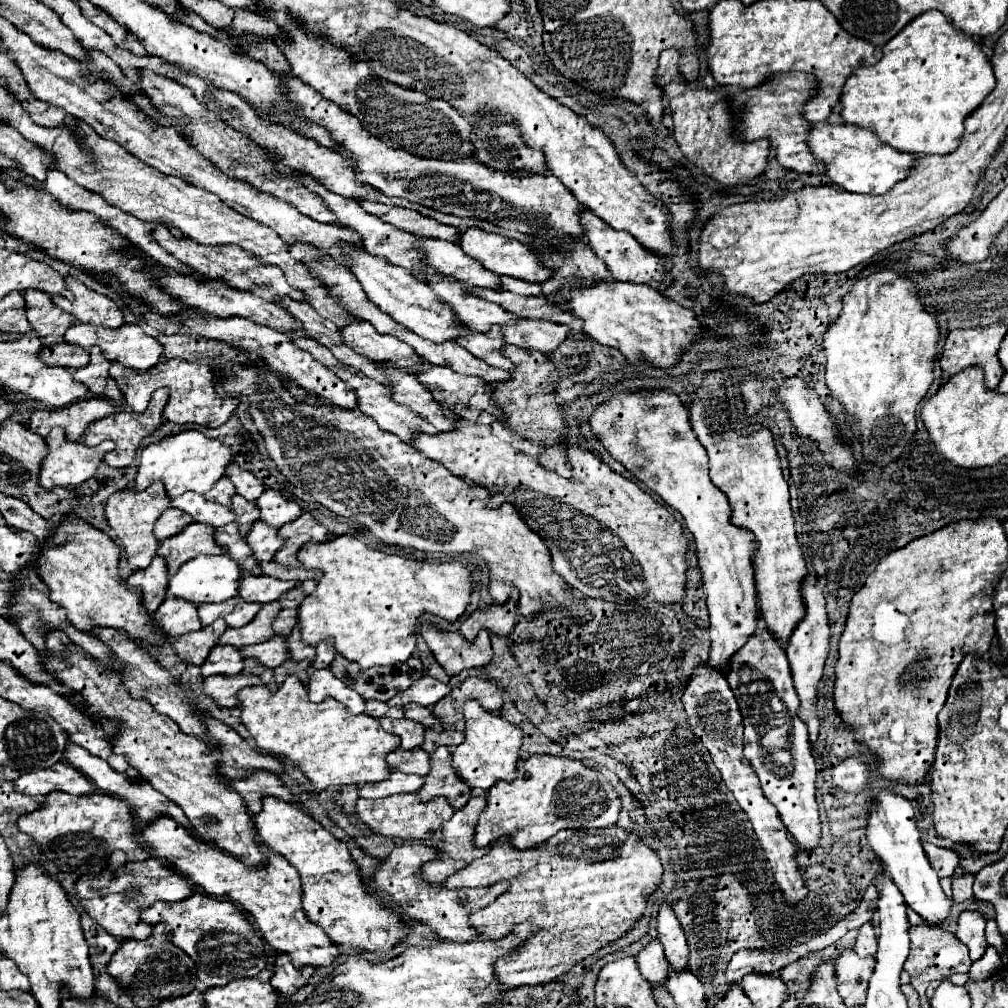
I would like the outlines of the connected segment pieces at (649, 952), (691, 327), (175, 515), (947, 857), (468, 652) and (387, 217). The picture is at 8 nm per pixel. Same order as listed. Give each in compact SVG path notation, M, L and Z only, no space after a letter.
M658 939L650 941L638 955L636 955L636 963L640 967L640 973L646 981L650 983L664 983L666 971L668 971L668 961L664 957L662 945Z
M594 281L584 287L574 287L570 289L566 307L582 319L584 335L592 337L600 345L622 351L628 361L646 359L656 367L672 367L700 331L700 323L690 309L644 283Z
M168 507L154 523L154 537L158 537L162 541L164 537L178 533L180 529L184 529L190 523L192 523L192 517L188 517L184 511Z
M924 843L924 851L928 853L928 859L932 861L932 867L936 869L938 877L950 877L954 869L960 865L960 857L952 849L936 847L932 843Z
M422 623L422 637L430 651L434 653L436 661L446 669L446 673L456 675L462 669L470 667L482 667L490 663L492 659L492 647L490 647L490 633L486 629L480 629L474 641L468 641L462 637L462 633L444 631L438 627Z
M358 199L358 203L366 213L376 215L384 223L390 223L398 229L410 231L412 235L436 237L436 239L446 239L446 241L450 241L456 235L456 233L452 233L452 227L442 225L436 219L420 215L416 211L408 211L408 209L394 207L394 205L384 205L384 203L374 203L374 201L368 201L368 199Z

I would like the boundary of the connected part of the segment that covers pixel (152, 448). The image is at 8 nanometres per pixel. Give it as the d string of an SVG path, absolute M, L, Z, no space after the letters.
M186 429L176 435L168 435L158 443L150 443L142 449L136 479L132 481L132 491L146 489L152 483L162 483L168 499L174 499L186 491L204 493L224 475L224 467L230 461L232 461L230 447L222 445L218 439L204 437L196 429Z

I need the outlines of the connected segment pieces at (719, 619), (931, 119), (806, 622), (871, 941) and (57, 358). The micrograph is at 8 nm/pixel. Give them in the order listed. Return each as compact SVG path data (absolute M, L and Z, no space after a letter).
M668 389L612 393L606 403L594 409L588 419L592 435L606 451L622 463L638 481L654 491L666 505L676 509L694 537L702 591L710 613L710 659L708 663L724 671L728 657L740 649L756 631L756 583L752 569L752 535L730 523L732 507L724 491L708 477L708 455L688 423L688 409L680 397Z
M940 11L914 17L884 49L882 59L848 77L842 95L844 123L870 129L884 145L916 155L948 155L962 139L964 119L996 87L980 45L962 35Z
M806 577L802 581L800 593L802 593L802 601L804 601L804 607L806 607L806 615L796 625L796 629L792 631L788 645L786 645L786 657L790 661L794 687L796 687L798 697L800 697L798 717L808 725L808 733L810 733L812 743L816 741L818 727L820 727L818 725L818 713L816 713L816 689L818 689L818 681L822 677L824 661L826 661L828 651L830 651L830 621L828 621L828 613L826 613L824 587L826 587L826 577Z
M864 923L858 929L858 937L856 937L856 943L854 943L854 951L858 955L862 955L862 957L876 955L876 931L874 931L874 925L872 923Z
M58 343L58 345L44 345L40 349L40 359L46 365L60 365L68 369L78 369L88 363L88 353L80 347L68 345L68 343Z

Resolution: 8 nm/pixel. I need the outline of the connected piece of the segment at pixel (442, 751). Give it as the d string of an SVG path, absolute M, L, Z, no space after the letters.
M436 747L436 751L430 753L430 773L424 777L424 785L416 791L416 795L420 797L420 801L430 801L430 797L444 795L454 809L462 809L464 801L468 801L470 789L468 785L464 785L464 781L460 781L460 777L456 777L456 771L448 765L448 757L450 757L448 747Z

